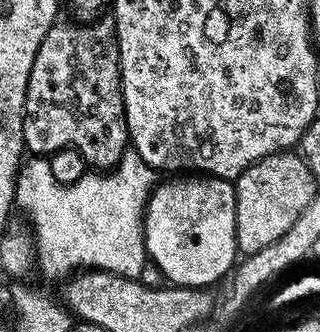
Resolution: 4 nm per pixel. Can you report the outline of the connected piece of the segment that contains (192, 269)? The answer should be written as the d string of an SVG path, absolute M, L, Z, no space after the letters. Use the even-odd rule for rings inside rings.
M175 175L172 181L160 180L147 199L147 208L143 211L143 242L147 248L149 261L155 264L163 273L164 278L172 286L197 289L211 287L214 281L219 281L223 276L226 278L232 272L237 261L237 246L235 243L235 186L226 177L213 177L210 175Z

